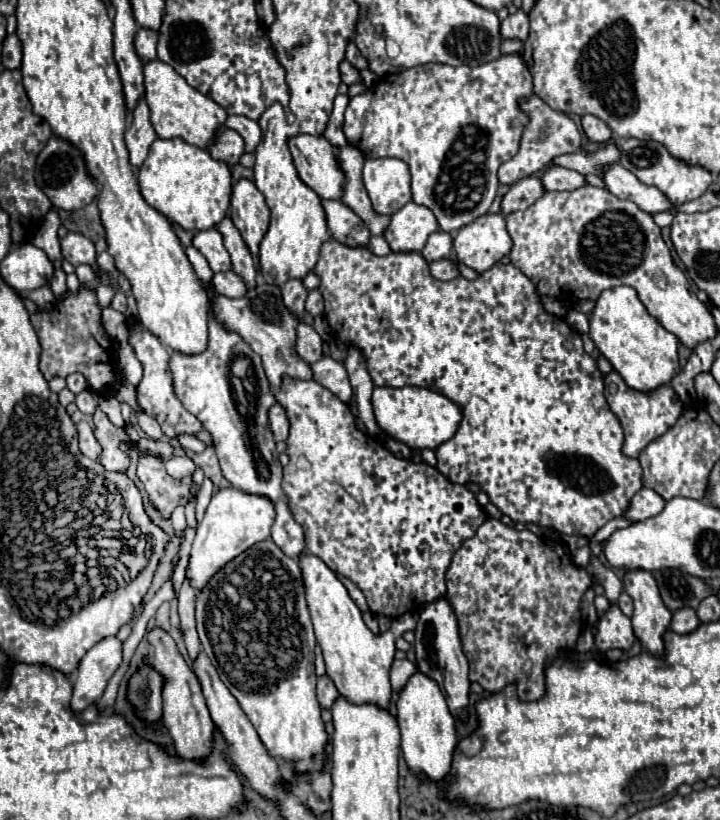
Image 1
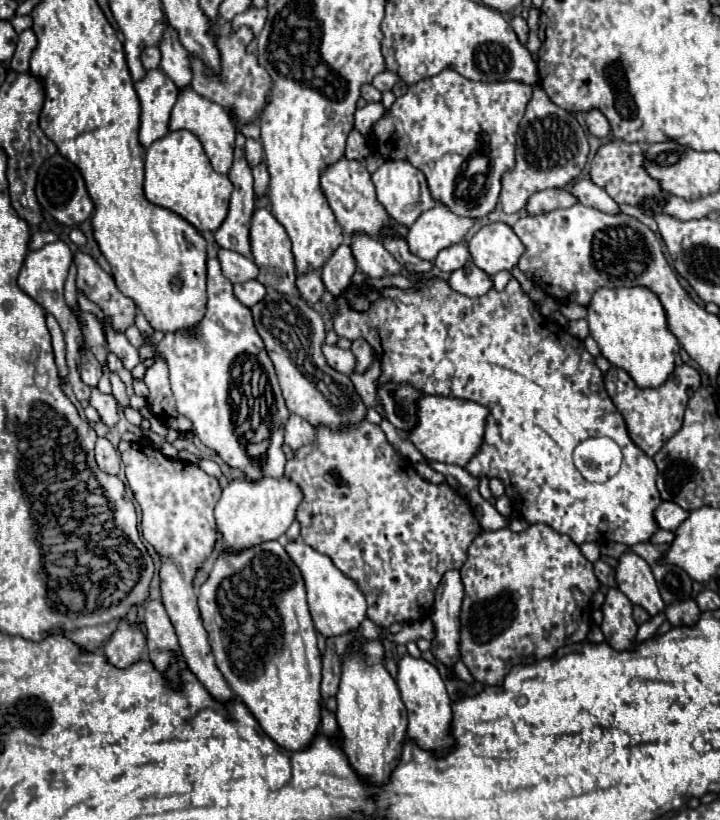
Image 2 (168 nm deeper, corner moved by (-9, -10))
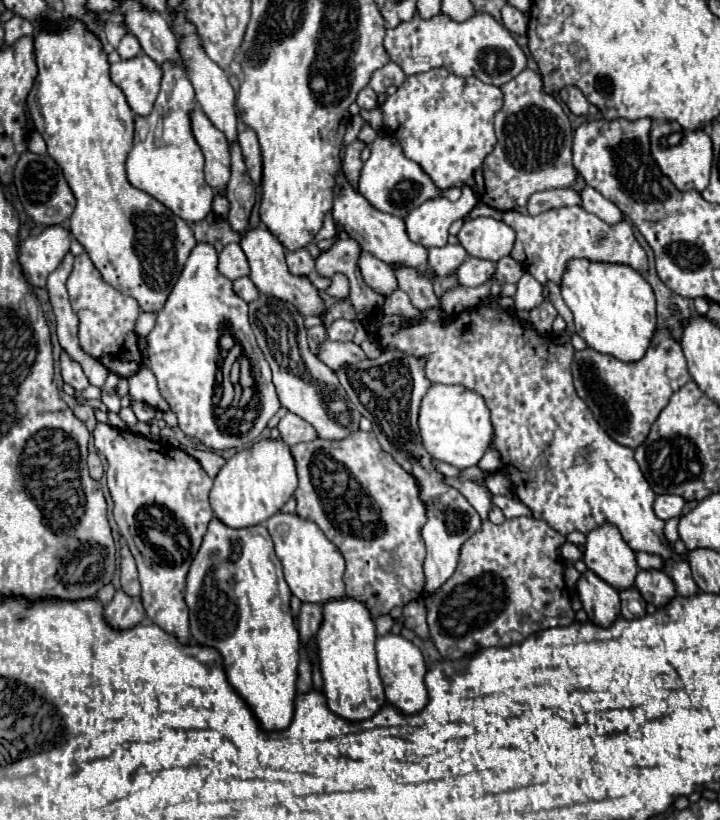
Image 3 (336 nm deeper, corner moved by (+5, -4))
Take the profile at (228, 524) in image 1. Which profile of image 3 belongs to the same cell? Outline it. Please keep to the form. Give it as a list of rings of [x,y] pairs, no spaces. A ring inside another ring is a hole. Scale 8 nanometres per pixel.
[[[260,440],[252,448],[232,456],[222,466],[210,490],[210,506],[222,524],[230,528],[248,528],[278,514],[286,500],[294,494],[296,486],[298,478],[290,448],[282,440]]]

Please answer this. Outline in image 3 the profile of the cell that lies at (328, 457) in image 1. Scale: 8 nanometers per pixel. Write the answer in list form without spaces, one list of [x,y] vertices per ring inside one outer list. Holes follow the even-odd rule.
[[[364,430],[352,432],[342,440],[316,438],[292,446],[290,452],[298,472],[298,488],[294,492],[298,502],[296,514],[314,522],[338,552],[342,552],[346,560],[346,594],[366,604],[374,620],[396,606],[406,606],[408,602],[418,600],[424,590],[422,564],[426,544],[422,544],[422,524],[426,524],[426,504],[422,504],[414,476],[400,468],[396,460],[382,450],[374,432]]]

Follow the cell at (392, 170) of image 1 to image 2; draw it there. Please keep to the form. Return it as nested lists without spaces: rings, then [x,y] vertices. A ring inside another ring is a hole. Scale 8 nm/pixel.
[[[388,160],[388,162],[384,162],[372,174],[372,182],[376,186],[376,194],[378,194],[380,204],[386,208],[386,212],[396,222],[400,222],[404,226],[412,226],[422,212],[436,206],[436,200],[432,198],[432,194],[428,190],[428,184],[426,184],[426,176],[406,160]]]

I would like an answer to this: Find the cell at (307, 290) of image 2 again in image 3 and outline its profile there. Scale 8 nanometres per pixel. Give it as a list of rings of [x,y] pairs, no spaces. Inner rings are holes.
[[[306,248],[286,252],[286,264],[294,276],[310,276],[314,272],[314,258]]]

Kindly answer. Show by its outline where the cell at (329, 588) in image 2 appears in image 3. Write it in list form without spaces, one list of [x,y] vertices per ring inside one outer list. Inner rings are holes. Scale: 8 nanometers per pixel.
[[[278,512],[278,514],[274,514],[272,518],[266,520],[266,528],[272,536],[276,556],[280,558],[280,562],[284,566],[284,578],[290,586],[290,592],[300,602],[310,602],[310,604],[324,606],[330,600],[346,596],[344,558],[314,522],[302,520],[296,514]]]

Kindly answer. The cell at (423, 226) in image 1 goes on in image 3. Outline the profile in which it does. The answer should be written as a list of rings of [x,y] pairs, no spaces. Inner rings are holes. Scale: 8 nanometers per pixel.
[[[462,188],[462,196],[456,202],[448,198],[426,200],[406,216],[408,238],[424,248],[446,246],[448,228],[454,220],[464,218],[478,202],[478,196],[472,188]]]

